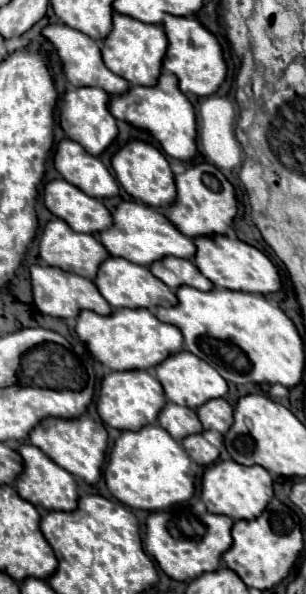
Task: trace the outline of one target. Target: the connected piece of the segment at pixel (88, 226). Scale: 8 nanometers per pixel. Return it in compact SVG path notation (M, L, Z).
M54 179L44 189L48 211L64 219L74 231L96 235L112 225L112 215L100 199L88 197L64 179Z

